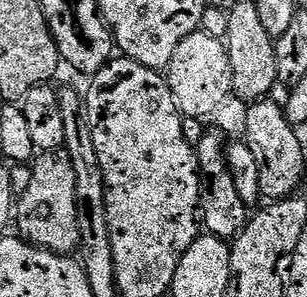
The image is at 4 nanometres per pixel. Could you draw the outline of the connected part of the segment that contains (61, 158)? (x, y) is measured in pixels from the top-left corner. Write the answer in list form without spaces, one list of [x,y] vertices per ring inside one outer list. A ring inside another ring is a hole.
[[[61,150],[44,151],[33,160],[29,168],[30,180],[22,191],[22,200],[16,203],[16,227],[18,223],[17,234],[25,242],[43,251],[70,255],[74,250],[79,250],[82,238],[76,209],[74,161],[69,154],[62,154]]]

